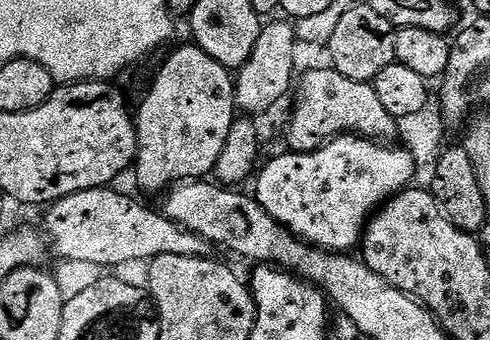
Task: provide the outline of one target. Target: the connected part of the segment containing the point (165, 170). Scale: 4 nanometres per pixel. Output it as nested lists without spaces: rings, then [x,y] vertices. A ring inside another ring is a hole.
[[[197,46],[179,47],[160,65],[151,88],[144,93],[139,111],[137,107],[133,118],[137,137],[133,172],[135,183],[141,190],[162,192],[176,183],[206,180],[214,172],[217,157],[221,157],[221,149],[225,149],[225,140],[229,138],[229,129],[237,118],[232,72],[213,61],[209,53]]]

